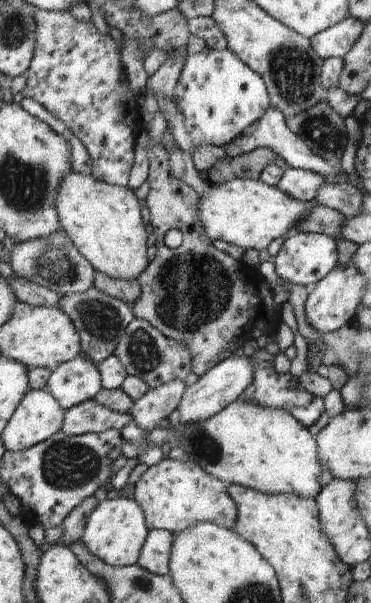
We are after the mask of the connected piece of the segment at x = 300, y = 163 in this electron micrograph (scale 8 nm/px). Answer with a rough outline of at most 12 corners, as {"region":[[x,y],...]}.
{"region":[[269,108],[250,135],[224,146],[229,158],[269,148],[291,168],[336,176],[342,169],[315,155],[284,115]]}

